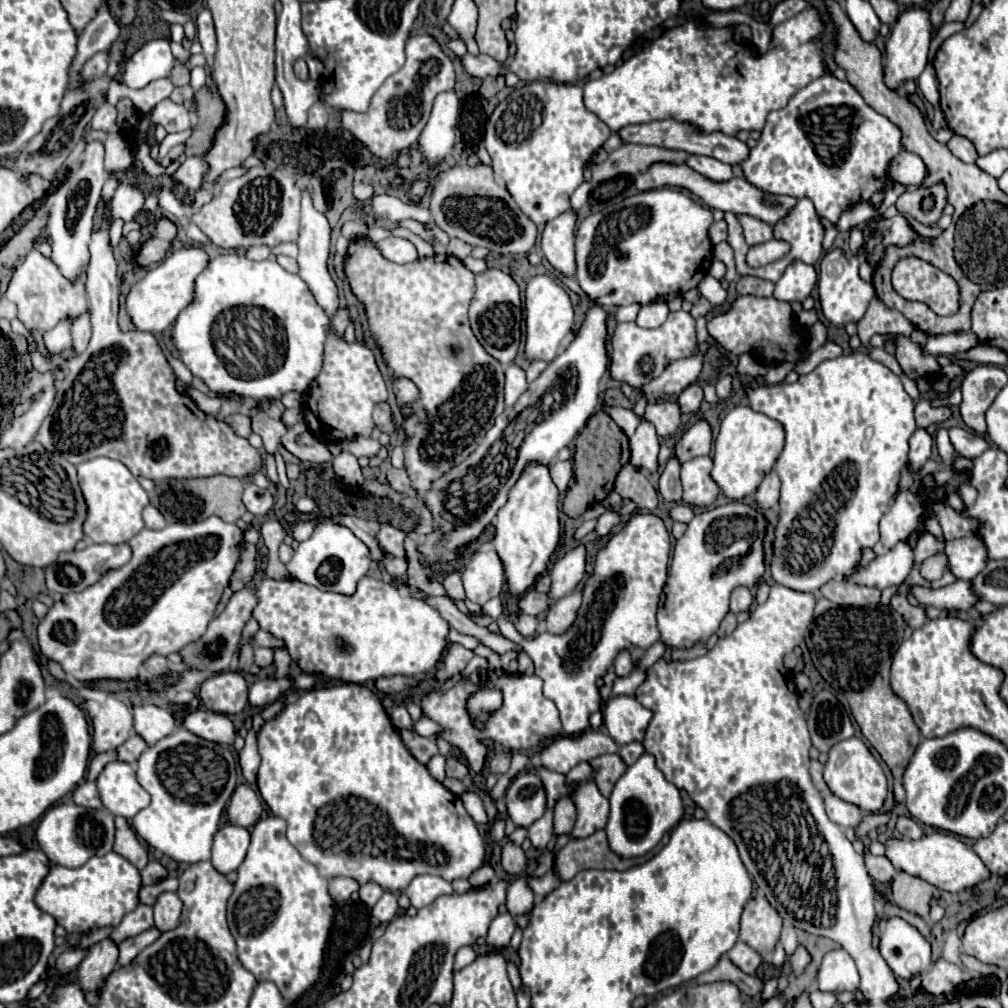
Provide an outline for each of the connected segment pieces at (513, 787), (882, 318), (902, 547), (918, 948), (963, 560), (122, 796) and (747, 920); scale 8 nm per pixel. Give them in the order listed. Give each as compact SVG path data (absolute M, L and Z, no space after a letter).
M536 771L516 775L504 795L508 817L516 827L530 827L546 811L546 793Z
M878 297L870 301L866 315L858 321L858 335L867 348L870 337L876 333L884 333L884 335L900 333L904 337L910 337L912 331L914 331L914 325L900 311L888 309Z
M900 541L900 545L892 547L886 555L876 557L868 567L854 571L848 581L884 589L888 585L900 585L910 573L914 565L914 553L908 541Z
M892 917L882 923L878 949L890 969L904 979L926 971L932 963L930 943L900 917Z
M976 537L946 541L946 557L956 579L972 579L986 565L986 547Z
M108 763L96 785L104 807L114 815L132 819L140 809L150 805L150 797L136 781L136 771L130 763Z
M756 895L752 897L742 913L740 923L740 939L756 949L762 957L768 957L780 937L782 919L780 915L768 905L766 897Z

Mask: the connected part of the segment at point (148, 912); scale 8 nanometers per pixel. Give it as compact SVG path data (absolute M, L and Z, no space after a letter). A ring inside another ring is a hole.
M138 905L132 913L128 913L122 923L110 933L110 939L116 939L116 941L124 941L126 937L132 937L132 935L138 935L146 929L152 927L152 907L150 905Z

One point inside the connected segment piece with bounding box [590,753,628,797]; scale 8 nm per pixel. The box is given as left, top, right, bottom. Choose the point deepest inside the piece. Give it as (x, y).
(607, 768)

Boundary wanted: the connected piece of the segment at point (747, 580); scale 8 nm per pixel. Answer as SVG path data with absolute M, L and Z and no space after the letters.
M738 501L708 509L688 523L686 533L676 541L668 581L658 605L658 631L666 647L690 649L706 643L726 617L732 591L738 585L754 589L762 581L766 571L762 547L766 529L764 513Z

